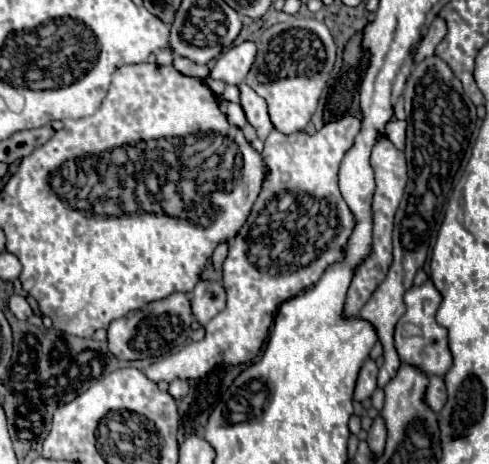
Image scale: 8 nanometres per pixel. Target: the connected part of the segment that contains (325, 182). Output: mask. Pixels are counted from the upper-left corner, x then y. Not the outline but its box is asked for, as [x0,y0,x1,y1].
[145,116,359,380]

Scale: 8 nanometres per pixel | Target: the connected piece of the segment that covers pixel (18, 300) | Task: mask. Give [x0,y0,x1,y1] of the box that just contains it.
[9,294,33,320]

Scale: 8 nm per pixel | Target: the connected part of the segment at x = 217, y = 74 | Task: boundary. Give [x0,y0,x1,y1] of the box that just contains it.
[209,42,257,84]

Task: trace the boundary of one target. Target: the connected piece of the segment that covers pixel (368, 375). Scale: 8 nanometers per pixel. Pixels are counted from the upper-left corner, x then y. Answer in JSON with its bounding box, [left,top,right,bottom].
[355,358,379,402]

